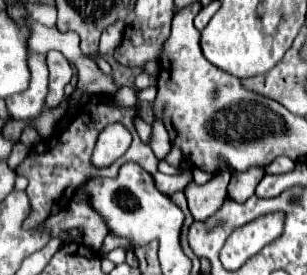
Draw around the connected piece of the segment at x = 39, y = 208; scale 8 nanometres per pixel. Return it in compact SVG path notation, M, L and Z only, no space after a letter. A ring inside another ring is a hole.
M99 95L91 97L89 103L83 105L83 109L71 119L67 131L63 133L57 133L49 139L43 139L39 141L27 155L27 159L17 167L17 173L19 175L25 175L29 179L29 185L27 185L27 195L29 195L29 201L31 201L31 215L29 215L29 223L39 223L39 221L45 221L47 217L51 217L55 213L55 209L63 211L75 189L87 181L87 177L93 177L93 175L103 175L103 177L115 177L119 167L127 161L135 161L139 163L145 171L149 173L155 173L157 171L157 157L153 155L151 147L147 143L143 143L135 131L135 125L133 125L133 119L135 115L139 115L139 105L135 107L129 107L129 109L121 109L117 107L111 99L103 99ZM119 121L121 125L125 127L131 127L131 135L133 135L133 143L131 147L127 149L127 153L123 157L119 157L113 165L109 167L95 167L91 163L91 153L93 153L93 147L95 147L95 141L97 141L97 135L109 125L109 123L115 123Z

